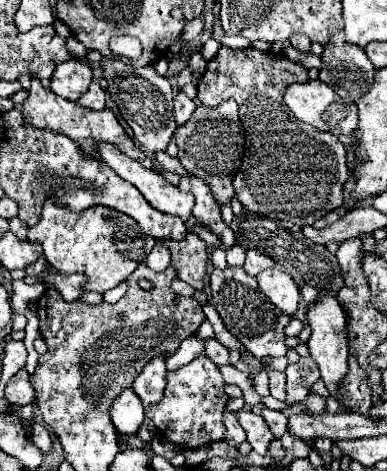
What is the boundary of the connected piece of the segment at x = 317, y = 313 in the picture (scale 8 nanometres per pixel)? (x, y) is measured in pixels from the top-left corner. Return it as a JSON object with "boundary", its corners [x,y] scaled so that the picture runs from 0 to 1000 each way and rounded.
{"boundary":[[[835,626],[819,643],[809,643],[793,660],[793,686],[804,694],[804,715],[793,724],[804,762],[824,775],[829,788],[829,805],[845,817],[845,830],[876,847],[876,822],[881,809],[891,805],[891,796],[902,792],[902,771],[897,771],[897,754],[902,754],[902,732],[897,732],[897,669],[881,656],[871,635],[855,635],[855,626]]]}

